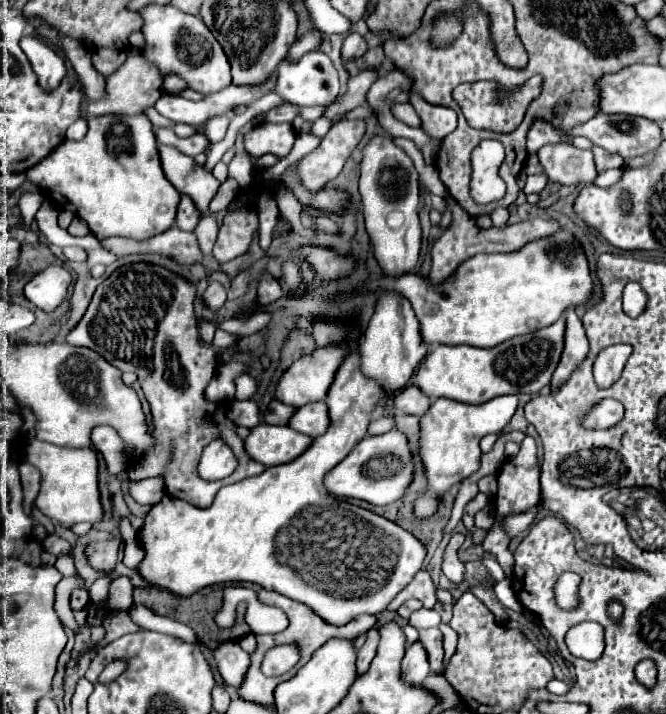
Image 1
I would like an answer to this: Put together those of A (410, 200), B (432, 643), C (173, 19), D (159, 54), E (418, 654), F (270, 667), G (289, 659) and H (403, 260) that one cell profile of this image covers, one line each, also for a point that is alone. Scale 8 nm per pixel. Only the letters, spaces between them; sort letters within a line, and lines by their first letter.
A H
B
C D
E
F G

